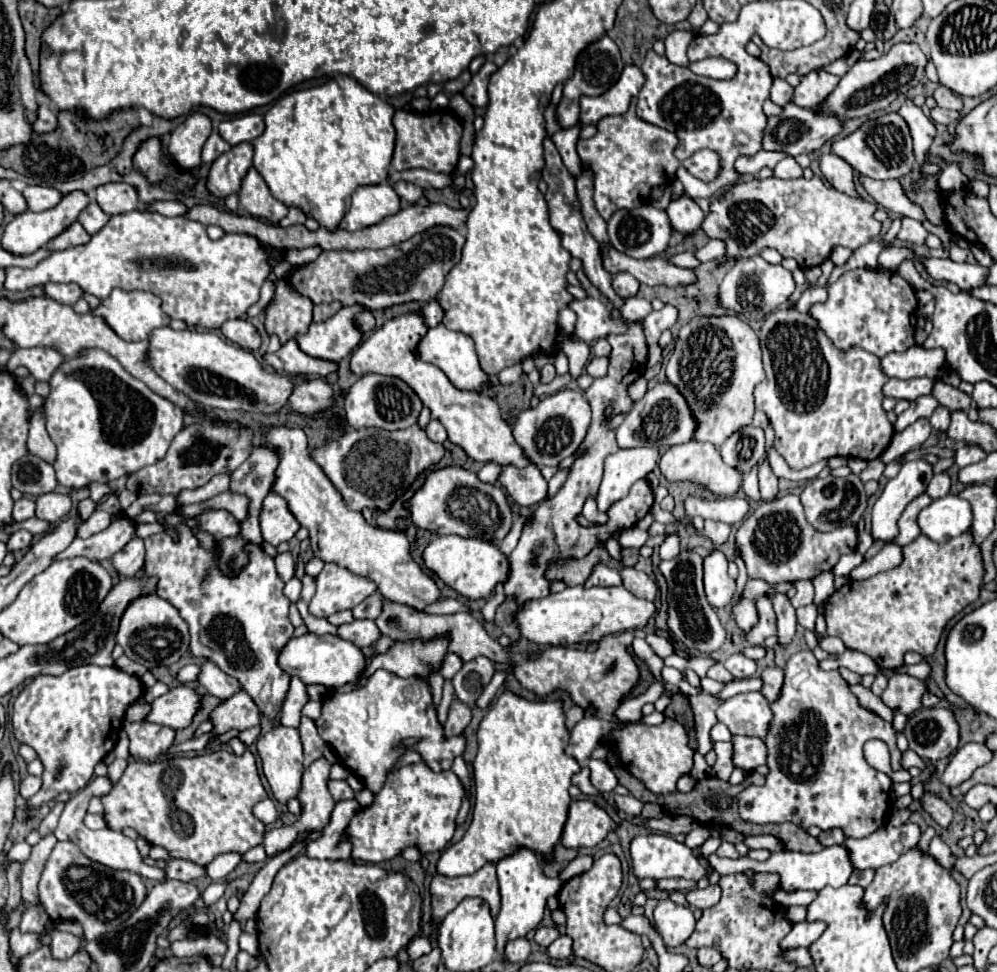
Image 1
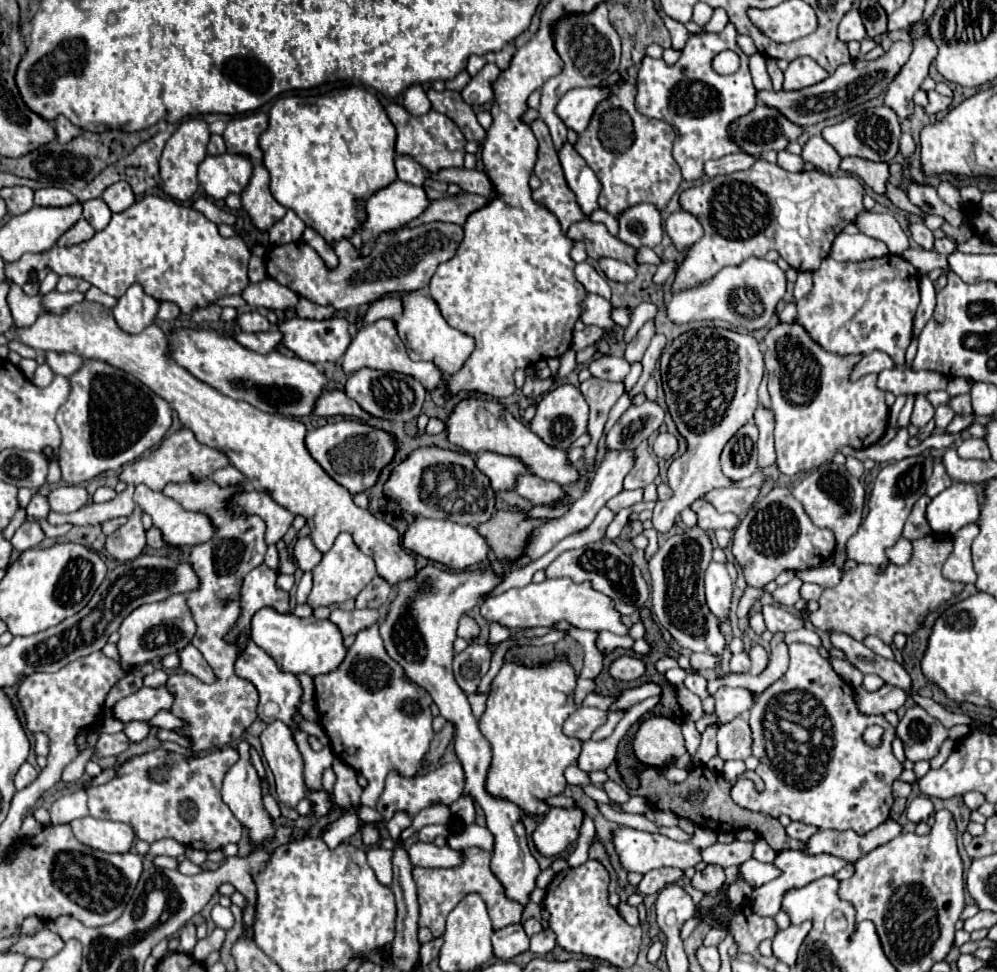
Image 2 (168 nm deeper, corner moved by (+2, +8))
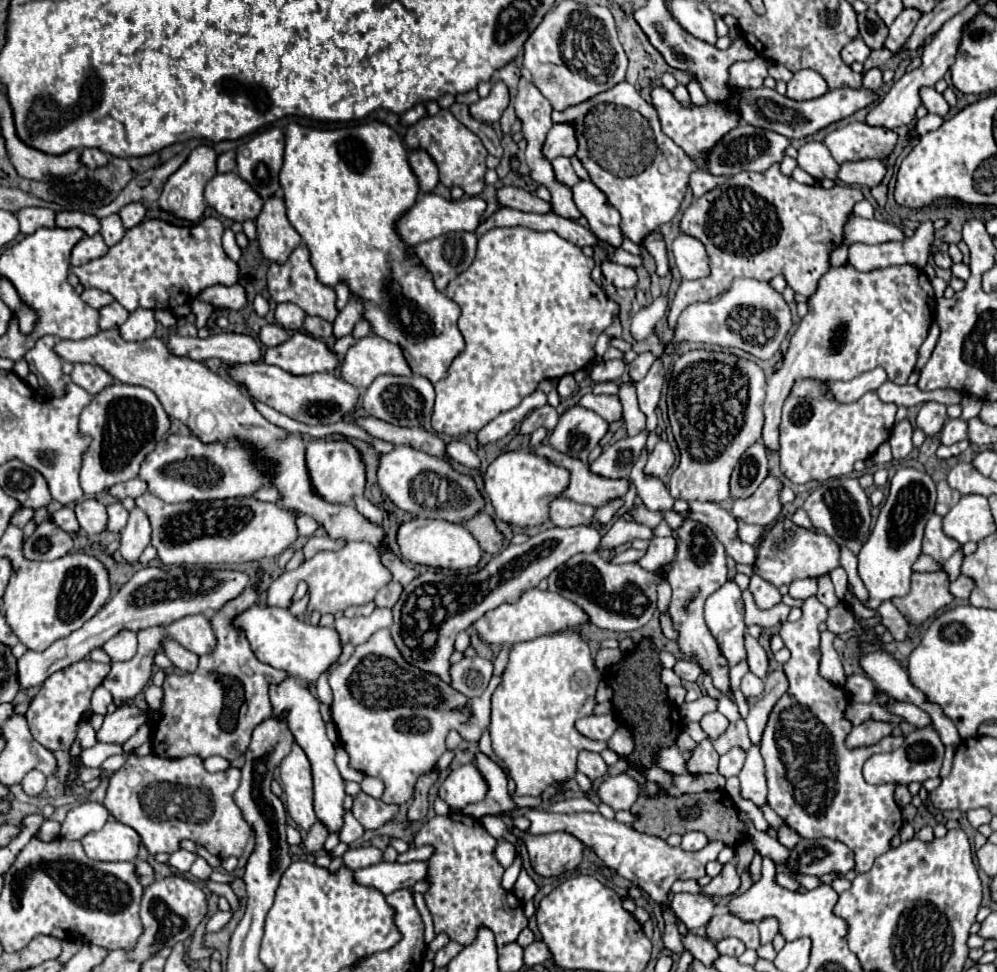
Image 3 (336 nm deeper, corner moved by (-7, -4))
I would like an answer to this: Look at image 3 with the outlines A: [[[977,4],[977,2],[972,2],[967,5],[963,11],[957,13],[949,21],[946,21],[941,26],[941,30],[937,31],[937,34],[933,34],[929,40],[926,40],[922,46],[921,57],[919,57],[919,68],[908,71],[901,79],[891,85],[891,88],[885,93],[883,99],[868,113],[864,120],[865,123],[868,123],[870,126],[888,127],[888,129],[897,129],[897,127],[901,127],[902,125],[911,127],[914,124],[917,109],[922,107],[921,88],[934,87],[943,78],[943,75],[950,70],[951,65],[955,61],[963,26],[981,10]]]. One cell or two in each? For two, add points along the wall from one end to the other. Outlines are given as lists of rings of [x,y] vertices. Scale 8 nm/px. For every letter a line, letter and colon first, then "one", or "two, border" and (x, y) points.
A: one

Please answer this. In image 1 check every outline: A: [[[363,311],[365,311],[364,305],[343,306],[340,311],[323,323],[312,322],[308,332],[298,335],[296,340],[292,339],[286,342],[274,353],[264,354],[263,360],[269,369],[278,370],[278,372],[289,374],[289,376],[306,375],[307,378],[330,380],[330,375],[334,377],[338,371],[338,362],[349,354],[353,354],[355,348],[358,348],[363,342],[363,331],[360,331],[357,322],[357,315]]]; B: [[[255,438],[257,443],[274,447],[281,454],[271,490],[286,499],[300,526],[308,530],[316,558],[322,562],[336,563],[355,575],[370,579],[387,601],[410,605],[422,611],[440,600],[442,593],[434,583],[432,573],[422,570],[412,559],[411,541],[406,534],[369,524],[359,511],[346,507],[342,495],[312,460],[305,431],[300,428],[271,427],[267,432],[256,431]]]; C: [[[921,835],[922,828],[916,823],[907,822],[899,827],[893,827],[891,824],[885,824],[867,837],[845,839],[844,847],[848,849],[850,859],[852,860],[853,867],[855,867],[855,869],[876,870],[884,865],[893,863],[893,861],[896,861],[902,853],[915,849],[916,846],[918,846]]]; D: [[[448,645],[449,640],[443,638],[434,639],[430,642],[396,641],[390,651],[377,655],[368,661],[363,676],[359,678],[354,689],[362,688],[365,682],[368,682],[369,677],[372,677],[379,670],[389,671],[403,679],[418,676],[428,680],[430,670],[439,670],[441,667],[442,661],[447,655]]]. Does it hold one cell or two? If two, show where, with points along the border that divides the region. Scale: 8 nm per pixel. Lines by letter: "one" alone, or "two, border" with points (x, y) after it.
A: two, border (296, 340), (297, 344), (311, 356), (337, 362)
B: one
C: one
D: one

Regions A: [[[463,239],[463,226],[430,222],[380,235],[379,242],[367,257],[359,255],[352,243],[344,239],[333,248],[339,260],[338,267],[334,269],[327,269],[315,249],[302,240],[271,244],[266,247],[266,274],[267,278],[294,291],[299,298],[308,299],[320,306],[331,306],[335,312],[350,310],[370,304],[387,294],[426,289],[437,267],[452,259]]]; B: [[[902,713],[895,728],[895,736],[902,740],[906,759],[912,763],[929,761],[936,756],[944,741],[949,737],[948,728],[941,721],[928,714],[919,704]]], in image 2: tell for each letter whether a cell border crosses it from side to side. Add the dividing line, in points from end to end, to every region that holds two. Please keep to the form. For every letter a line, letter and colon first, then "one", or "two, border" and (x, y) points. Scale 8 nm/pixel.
A: one
B: one

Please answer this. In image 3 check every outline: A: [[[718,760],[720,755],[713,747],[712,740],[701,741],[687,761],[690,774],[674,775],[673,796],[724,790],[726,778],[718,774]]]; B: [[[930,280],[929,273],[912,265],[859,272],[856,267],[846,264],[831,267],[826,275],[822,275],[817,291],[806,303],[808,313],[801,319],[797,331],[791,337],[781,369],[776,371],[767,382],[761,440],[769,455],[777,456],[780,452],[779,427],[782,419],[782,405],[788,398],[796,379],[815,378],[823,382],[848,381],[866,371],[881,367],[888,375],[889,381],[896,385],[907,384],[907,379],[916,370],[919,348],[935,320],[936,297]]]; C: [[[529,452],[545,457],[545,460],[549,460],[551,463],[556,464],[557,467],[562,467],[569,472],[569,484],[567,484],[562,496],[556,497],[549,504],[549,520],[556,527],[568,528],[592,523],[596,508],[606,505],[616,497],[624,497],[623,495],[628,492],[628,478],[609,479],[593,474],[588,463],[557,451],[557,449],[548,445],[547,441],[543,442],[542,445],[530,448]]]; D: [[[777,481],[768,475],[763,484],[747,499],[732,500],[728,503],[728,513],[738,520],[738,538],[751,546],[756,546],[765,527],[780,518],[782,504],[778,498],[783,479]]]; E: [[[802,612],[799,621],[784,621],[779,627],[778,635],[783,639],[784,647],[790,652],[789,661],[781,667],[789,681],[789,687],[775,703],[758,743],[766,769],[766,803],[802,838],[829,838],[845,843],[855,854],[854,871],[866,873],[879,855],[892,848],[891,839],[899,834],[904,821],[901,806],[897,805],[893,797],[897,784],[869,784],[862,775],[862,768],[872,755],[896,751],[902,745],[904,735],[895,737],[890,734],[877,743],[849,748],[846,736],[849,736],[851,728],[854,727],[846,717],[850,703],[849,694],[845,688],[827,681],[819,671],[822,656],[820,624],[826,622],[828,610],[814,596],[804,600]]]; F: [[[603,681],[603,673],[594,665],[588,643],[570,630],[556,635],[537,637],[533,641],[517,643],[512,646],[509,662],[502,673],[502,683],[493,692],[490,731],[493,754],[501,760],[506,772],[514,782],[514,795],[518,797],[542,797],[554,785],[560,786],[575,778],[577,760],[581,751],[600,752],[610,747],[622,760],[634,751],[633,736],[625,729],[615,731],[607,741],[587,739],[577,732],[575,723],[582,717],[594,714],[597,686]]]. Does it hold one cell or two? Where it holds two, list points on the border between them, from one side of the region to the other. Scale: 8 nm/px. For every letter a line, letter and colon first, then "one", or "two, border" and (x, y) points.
A: two, border (690, 774), (701, 772), (717, 774)
B: one
C: two, border (562, 496), (577, 502), (590, 504), (595, 508)
D: two, border (738, 521), (743, 520), (748, 523), (759, 524), (764, 528)
E: one
F: one

